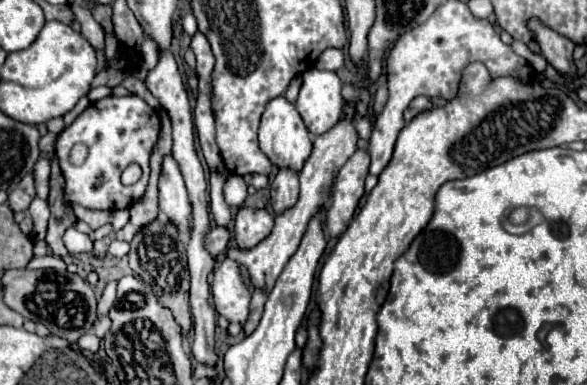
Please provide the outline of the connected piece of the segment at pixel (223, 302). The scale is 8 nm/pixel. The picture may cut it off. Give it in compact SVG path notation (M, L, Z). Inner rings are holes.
M224 259L214 269L214 281L210 287L212 287L214 307L218 315L226 317L228 321L236 321L244 325L248 317L250 291L242 281L240 265L232 259Z

